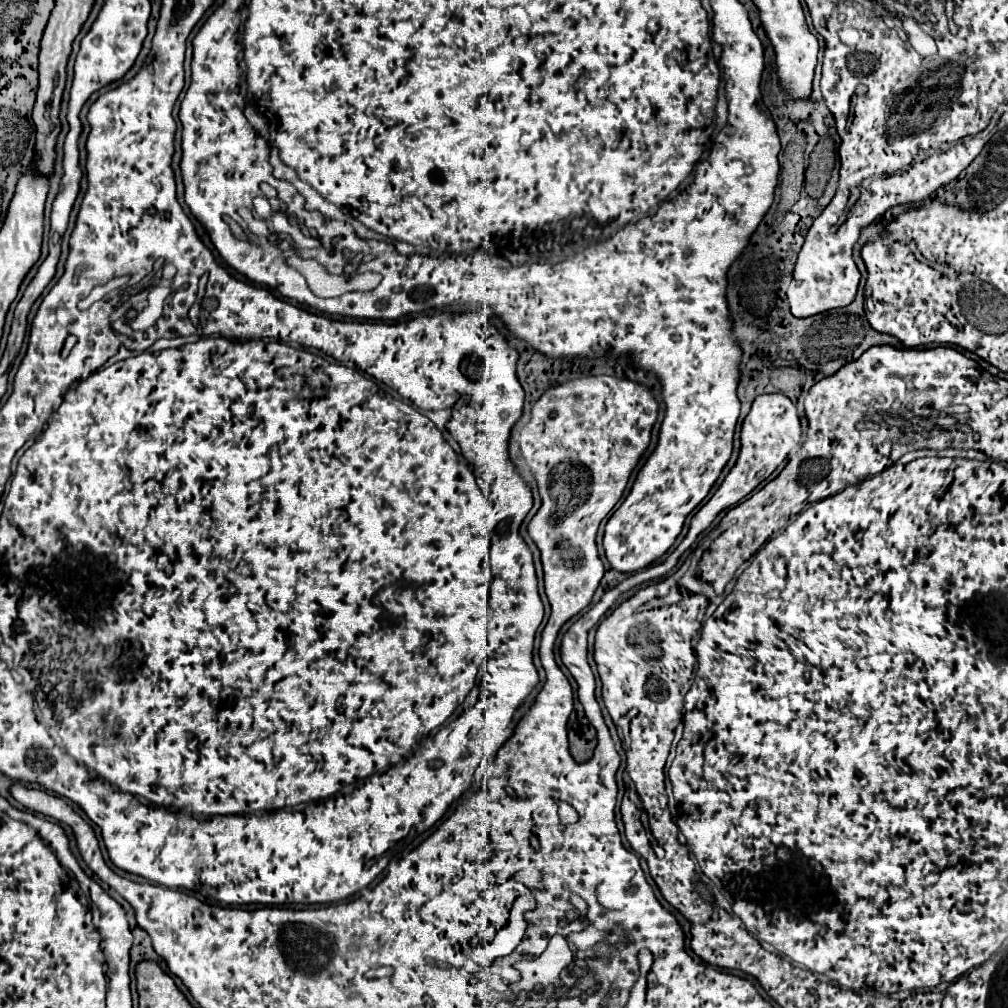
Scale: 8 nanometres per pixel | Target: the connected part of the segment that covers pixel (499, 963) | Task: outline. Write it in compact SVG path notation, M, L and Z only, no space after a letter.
M510 954L497 958L491 967L491 971L500 975L503 982L509 986L521 979L520 973L516 972L516 969L513 967L517 961L519 960L510 960Z

